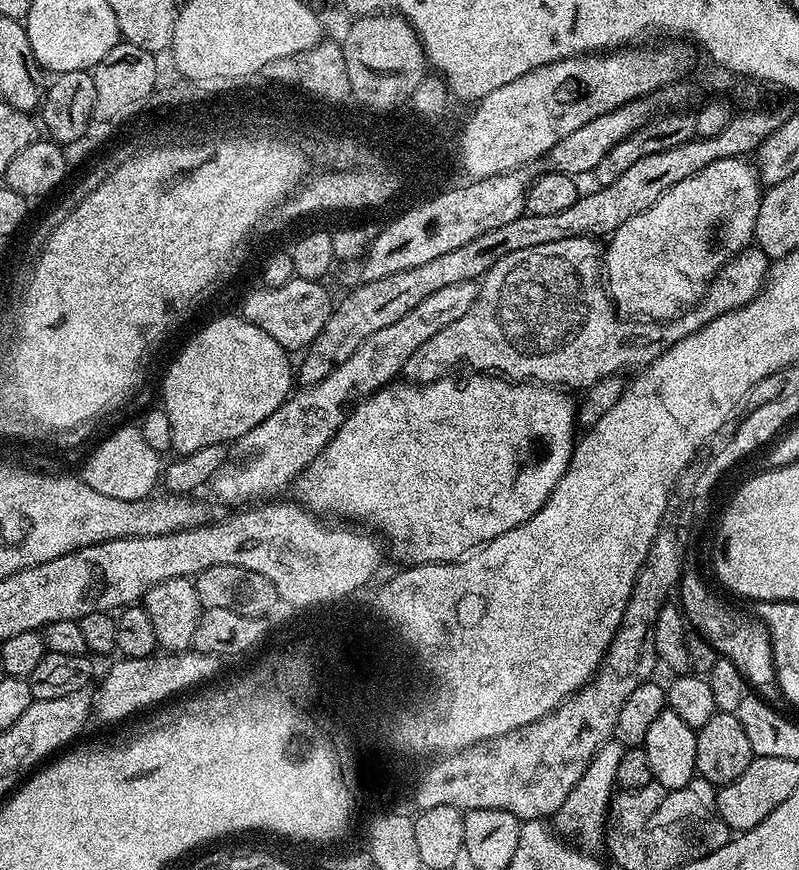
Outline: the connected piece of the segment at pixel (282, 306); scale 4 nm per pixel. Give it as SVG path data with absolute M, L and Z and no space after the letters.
M299 278L286 282L278 289L257 286L244 300L243 319L258 326L258 330L266 330L266 334L270 334L270 338L274 338L274 342L281 344L289 353L307 350L314 338L322 334L322 326L326 326L334 307L334 296L332 300L324 286L318 280Z

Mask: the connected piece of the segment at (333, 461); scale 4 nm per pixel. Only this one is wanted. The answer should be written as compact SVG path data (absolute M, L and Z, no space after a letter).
M468 374L465 380L451 380L445 378L435 380L432 384L413 384L411 382L393 382L385 387L380 388L372 396L367 396L365 400L361 400L351 412L348 413L346 419L342 422L342 426L334 434L332 441L323 448L318 454L318 458L314 458L310 462L310 466L305 472L300 473L294 481L294 489L300 495L299 503L307 508L313 514L323 514L328 516L345 516L345 521L356 522L352 520L365 520L372 528L377 528L384 536L389 536L392 539L392 552L401 560L401 565L411 566L413 564L450 564L459 561L461 558L467 557L473 550L485 545L488 541L498 538L498 534L506 534L506 530L514 530L514 526L524 524L533 516L538 514L538 510L546 502L546 498L554 490L554 486L558 486L558 482L562 478L562 474L568 469L568 463L572 457L574 447L574 435L572 436L572 428L577 427L576 423L576 404L571 400L571 395L565 394L560 390L553 390L548 386L537 386L531 382L513 382L507 378L501 378L495 374Z

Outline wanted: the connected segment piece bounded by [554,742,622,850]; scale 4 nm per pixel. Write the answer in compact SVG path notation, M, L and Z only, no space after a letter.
M615 742L603 744L596 751L596 757L590 762L590 766L582 774L582 778L578 778L574 790L570 790L570 794L555 814L555 831L561 837L575 842L581 849L594 850L592 848L601 847L604 838L604 822L608 819L608 806L612 803L616 788L621 751L621 745Z

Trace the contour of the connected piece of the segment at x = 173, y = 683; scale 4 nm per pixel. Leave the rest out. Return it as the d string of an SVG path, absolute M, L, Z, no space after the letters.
M195 650L182 652L179 655L153 654L146 658L120 658L117 661L117 664L105 674L100 689L97 687L94 692L95 715L97 717L100 715L108 724L114 723L115 720L124 720L127 716L142 711L143 708L152 708L160 703L163 705L203 685L208 682L203 680L208 680L215 674L218 664L217 657Z

